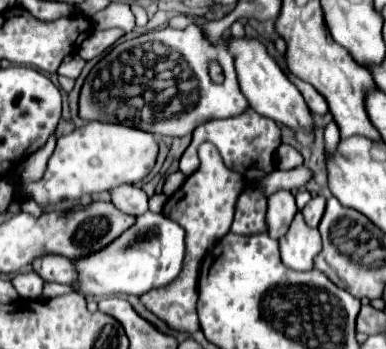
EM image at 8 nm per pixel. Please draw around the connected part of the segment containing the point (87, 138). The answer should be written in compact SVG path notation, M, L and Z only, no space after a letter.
M98 121L86 123L84 127L74 129L70 135L60 137L48 161L44 177L28 187L18 185L16 193L20 193L22 197L34 197L36 203L44 207L54 205L66 197L110 191L122 183L142 181L154 167L156 157L158 157L158 143L146 131Z

